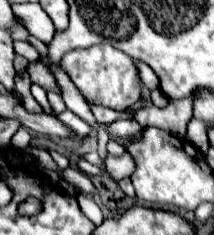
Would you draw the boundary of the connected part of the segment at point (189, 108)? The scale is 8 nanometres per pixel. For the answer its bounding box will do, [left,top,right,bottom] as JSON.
[133,94,195,138]

